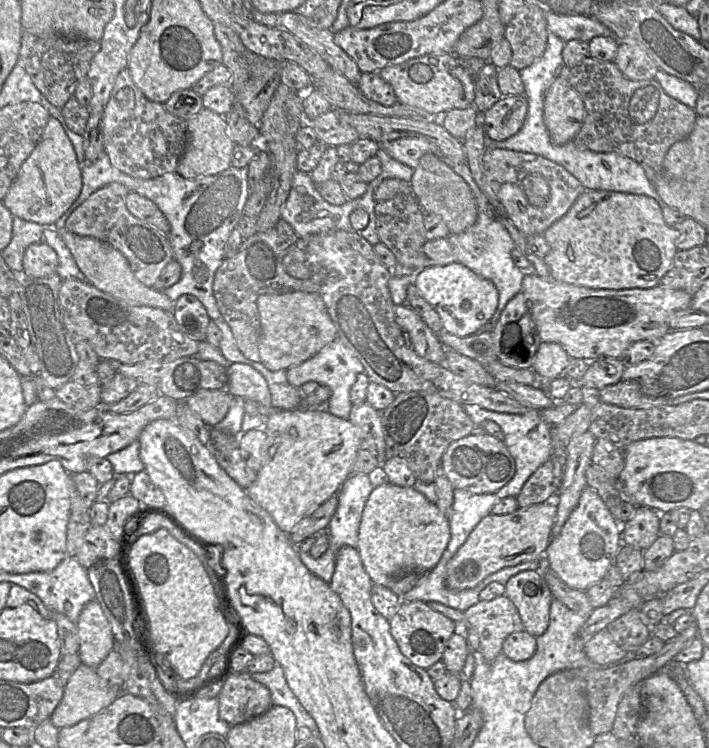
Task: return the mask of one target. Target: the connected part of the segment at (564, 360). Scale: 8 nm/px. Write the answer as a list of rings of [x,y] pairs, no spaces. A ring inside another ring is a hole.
[[[541,342],[534,357],[533,371],[541,381],[552,381],[565,376],[570,357],[564,348],[554,342]]]

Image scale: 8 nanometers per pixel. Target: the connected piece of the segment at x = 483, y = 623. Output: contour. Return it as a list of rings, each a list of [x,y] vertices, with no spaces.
[[[506,594],[490,601],[479,601],[465,611],[447,607],[439,602],[428,602],[426,604],[433,610],[455,621],[458,625],[466,625],[467,628],[475,629],[480,642],[478,651],[489,662],[493,661],[502,652],[503,642],[508,635],[524,630],[518,610]]]

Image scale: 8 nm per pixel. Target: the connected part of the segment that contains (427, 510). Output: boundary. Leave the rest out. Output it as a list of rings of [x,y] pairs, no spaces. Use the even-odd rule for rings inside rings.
[[[392,483],[375,487],[365,504],[358,532],[357,549],[363,566],[374,584],[390,587],[390,582],[402,574],[428,573],[439,562],[450,541],[449,519],[414,487],[401,487]]]

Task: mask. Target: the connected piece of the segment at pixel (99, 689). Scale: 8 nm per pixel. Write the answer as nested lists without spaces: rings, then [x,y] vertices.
[[[80,664],[67,681],[62,699],[50,716],[58,729],[90,718],[117,699],[117,693],[101,680],[95,668]]]

